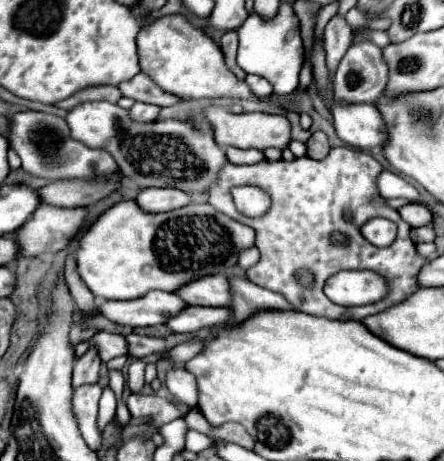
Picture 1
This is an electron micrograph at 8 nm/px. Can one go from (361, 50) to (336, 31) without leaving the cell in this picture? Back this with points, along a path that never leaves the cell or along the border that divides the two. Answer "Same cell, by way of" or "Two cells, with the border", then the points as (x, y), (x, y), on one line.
Two cells, with the border (332, 75), (335, 74), (339, 61), (349, 50), (353, 41)

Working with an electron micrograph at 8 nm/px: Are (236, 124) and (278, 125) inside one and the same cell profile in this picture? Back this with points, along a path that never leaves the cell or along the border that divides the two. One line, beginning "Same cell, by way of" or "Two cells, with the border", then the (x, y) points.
Same cell, by way of (257, 124)

